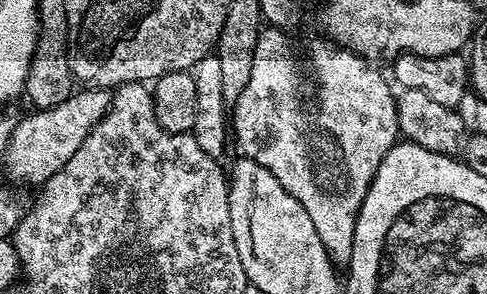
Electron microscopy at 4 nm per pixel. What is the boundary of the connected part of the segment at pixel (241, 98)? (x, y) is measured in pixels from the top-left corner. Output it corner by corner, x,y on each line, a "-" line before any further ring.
273,27
259,32
252,57
252,75
248,75
248,84
232,105
232,137
242,148
241,156
260,163
260,167
272,171
272,175
280,179
280,187
284,187
284,191
288,191
288,195
292,195
292,199
308,211
308,219
312,219
312,227
316,227
316,235
320,235
320,243
324,243
330,260
335,266
346,267
352,259
360,207
372,187
372,179
384,155
388,155
400,137
396,93
390,90
391,82
386,82
366,58
343,45
335,45
333,41
319,37
310,45
310,65
318,80
318,106
309,117
302,110
300,69
291,56
292,43
286,37
283,30

